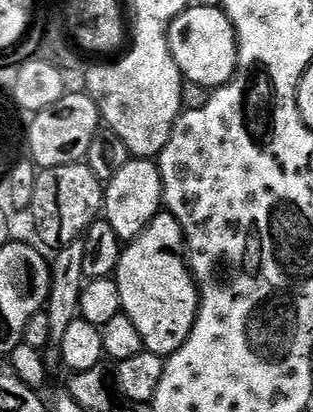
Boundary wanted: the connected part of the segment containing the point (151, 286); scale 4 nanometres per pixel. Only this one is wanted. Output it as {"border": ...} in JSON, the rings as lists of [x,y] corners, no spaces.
{"border":[[[161,212],[120,251],[114,275],[120,308],[134,328],[138,328],[144,349],[152,354],[167,356],[180,350],[190,336],[200,310],[200,292],[189,263],[176,255],[185,242],[179,220],[173,214]]]}

